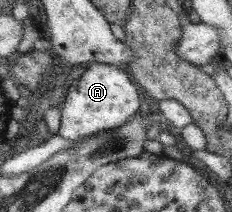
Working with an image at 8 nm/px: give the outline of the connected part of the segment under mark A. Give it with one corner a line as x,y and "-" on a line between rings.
93,62
85,67
77,81
73,81
66,91
61,105
60,124
57,135
67,141
76,142
99,132
107,132
124,123
137,111
141,99
129,77
119,71
119,67

